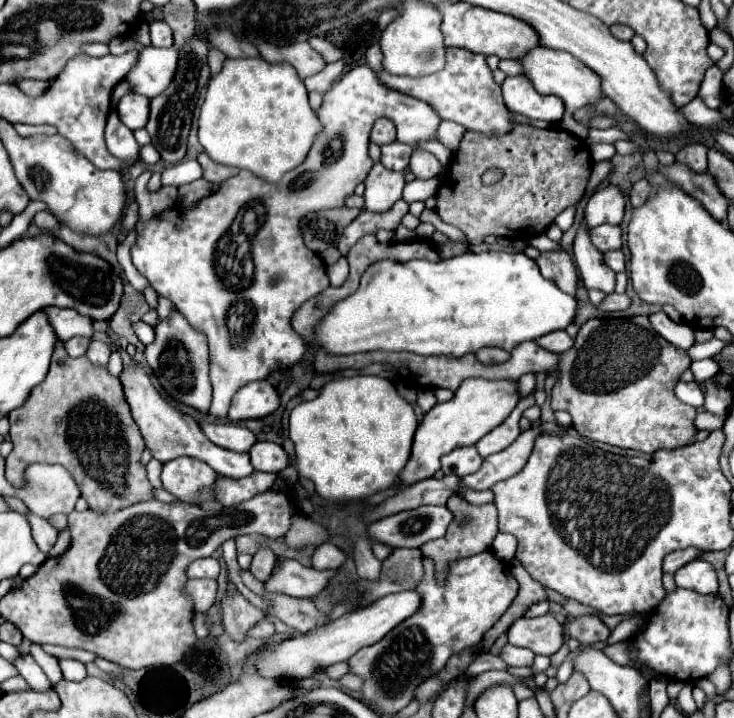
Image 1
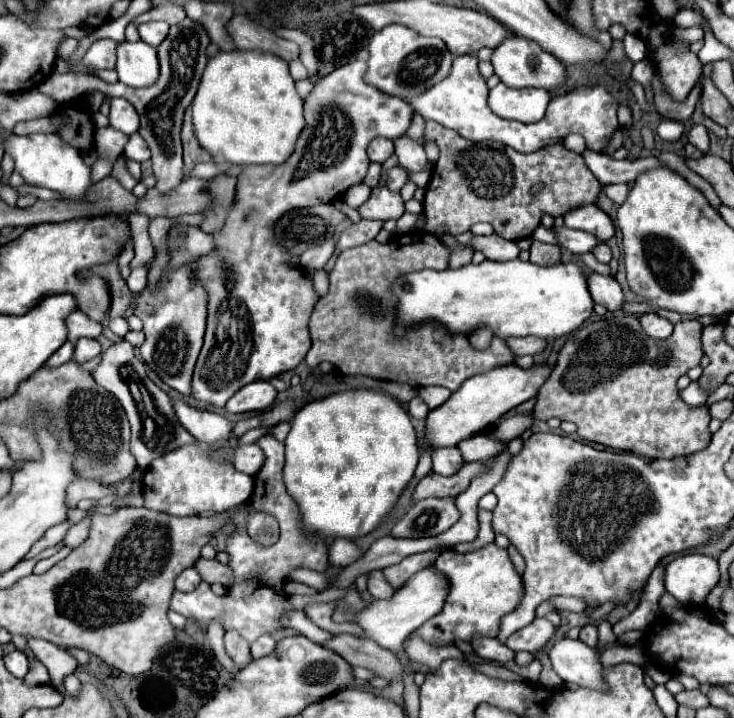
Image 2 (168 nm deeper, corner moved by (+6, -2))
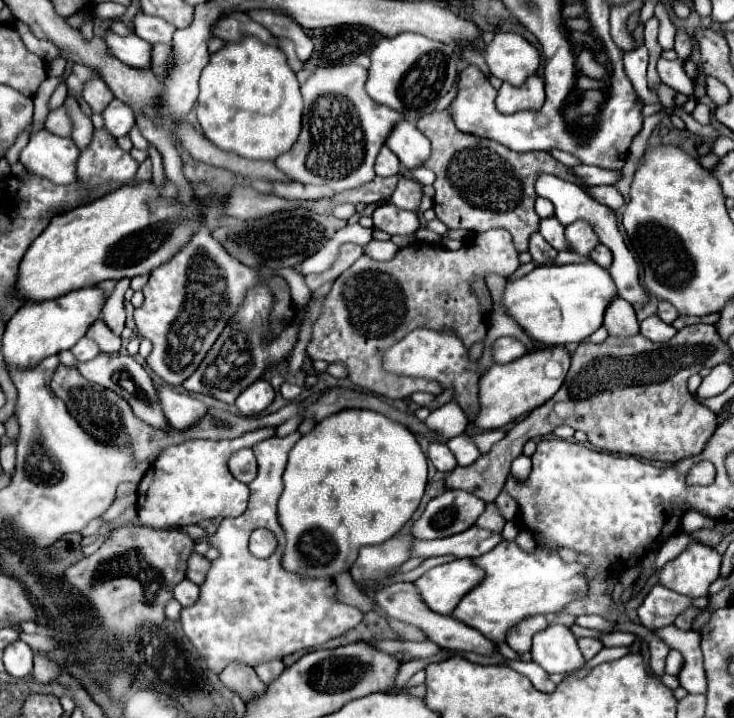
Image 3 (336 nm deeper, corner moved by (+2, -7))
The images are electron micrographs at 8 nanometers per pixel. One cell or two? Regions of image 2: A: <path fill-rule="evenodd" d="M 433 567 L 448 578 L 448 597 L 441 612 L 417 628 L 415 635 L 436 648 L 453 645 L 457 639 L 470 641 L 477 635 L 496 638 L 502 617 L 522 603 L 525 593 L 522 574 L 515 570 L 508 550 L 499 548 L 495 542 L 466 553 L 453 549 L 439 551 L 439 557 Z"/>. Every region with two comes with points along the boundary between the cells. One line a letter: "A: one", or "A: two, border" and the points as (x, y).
A: one

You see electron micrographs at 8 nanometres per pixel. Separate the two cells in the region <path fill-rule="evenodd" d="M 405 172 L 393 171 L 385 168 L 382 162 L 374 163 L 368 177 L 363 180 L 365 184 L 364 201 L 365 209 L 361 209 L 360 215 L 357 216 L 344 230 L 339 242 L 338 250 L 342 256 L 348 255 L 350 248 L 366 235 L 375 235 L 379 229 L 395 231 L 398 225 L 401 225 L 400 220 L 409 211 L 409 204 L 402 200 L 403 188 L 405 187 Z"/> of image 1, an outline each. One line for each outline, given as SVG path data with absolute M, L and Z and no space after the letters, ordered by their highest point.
M380 161L374 163L368 177L363 180L366 188L363 197L367 210L386 212L396 201L402 199L404 176L404 171L385 168Z
M398 200L386 212L372 212L361 209L360 215L357 216L344 230L339 242L338 250L342 256L348 255L350 248L366 235L375 235L379 229L395 231L400 220L409 211L409 204L405 200Z

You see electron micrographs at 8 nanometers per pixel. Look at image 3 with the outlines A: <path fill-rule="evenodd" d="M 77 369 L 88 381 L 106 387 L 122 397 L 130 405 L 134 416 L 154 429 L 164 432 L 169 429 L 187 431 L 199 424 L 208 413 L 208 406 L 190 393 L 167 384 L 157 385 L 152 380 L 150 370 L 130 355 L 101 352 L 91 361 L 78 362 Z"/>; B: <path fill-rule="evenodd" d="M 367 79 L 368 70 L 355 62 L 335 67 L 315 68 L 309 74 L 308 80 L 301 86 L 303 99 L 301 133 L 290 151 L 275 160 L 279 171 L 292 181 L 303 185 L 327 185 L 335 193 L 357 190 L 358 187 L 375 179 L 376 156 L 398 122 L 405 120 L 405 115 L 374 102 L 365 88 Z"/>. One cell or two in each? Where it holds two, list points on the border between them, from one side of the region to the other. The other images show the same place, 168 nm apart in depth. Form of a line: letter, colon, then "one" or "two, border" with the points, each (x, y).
A: two, border (158, 385), (156, 388), (159, 403), (171, 428)
B: one

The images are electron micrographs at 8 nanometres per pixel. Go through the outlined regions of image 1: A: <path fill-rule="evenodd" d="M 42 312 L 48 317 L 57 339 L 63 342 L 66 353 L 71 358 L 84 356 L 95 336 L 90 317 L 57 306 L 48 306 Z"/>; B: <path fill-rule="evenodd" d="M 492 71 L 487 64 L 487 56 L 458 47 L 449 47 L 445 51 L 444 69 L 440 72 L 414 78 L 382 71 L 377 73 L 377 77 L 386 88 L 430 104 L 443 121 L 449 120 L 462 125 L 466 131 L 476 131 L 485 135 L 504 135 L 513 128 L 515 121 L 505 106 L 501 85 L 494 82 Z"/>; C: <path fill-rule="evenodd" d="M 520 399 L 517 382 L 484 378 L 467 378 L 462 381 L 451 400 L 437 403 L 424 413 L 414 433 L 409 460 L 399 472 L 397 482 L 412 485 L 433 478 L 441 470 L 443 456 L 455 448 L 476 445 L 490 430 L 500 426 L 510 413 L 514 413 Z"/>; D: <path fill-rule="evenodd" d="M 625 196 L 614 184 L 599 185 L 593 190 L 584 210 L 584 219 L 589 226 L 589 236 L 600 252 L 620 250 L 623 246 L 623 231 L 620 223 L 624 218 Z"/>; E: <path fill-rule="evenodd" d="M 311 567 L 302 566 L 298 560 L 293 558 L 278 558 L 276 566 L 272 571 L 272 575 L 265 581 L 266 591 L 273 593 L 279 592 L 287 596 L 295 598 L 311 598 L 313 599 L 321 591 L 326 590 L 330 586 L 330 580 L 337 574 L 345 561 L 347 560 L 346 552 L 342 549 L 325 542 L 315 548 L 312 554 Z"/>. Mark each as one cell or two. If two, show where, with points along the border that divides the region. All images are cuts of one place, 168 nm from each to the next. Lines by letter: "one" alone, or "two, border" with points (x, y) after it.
A: two, border (93, 338), (90, 336), (74, 335), (63, 343)
B: one
C: one
D: two, border (619, 225), (602, 223), (589, 227)
E: two, border (310, 567), (319, 570), (332, 569), (336, 572)

